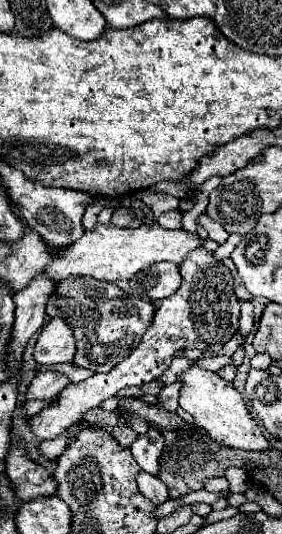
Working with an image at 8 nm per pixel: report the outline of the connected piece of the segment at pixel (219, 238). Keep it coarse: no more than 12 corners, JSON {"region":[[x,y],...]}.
{"region":[[200,215],[202,223],[212,241],[218,245],[226,243],[228,233],[220,223],[214,223],[208,215]]}

